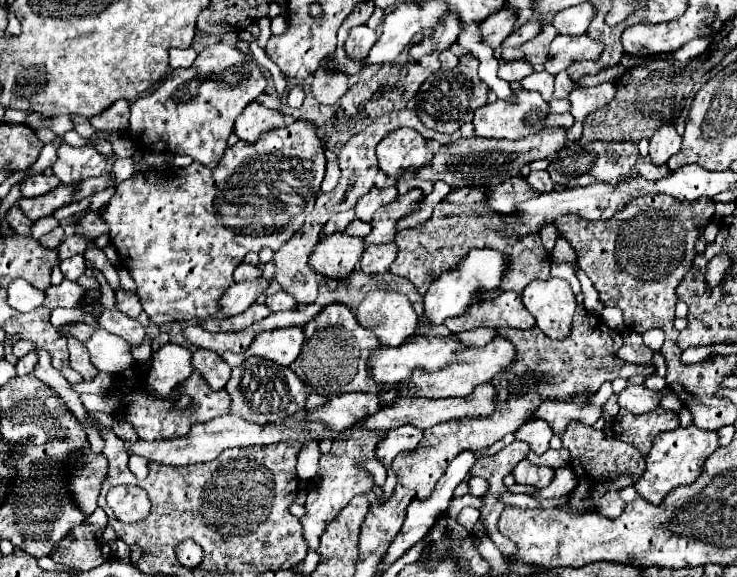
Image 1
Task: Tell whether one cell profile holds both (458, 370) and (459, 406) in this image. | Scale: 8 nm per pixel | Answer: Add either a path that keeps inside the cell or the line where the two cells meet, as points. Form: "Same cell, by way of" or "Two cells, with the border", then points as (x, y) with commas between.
Two cells, with the border (402, 396), (417, 396), (429, 399), (458, 396), (464, 397), (468, 394), (471, 394), (476, 388), (478, 388), (479, 385), (492, 381)

